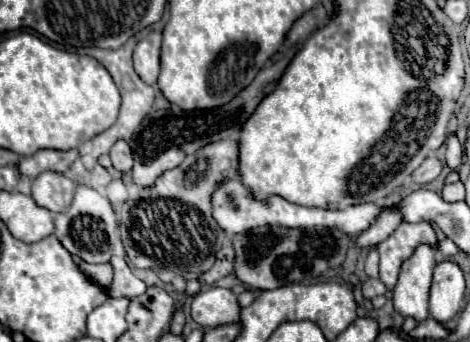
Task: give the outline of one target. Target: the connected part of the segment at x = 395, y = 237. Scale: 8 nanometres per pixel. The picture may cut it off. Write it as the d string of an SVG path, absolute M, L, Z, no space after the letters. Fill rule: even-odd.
M402 222L378 246L378 254L380 254L380 280L382 280L382 284L388 290L392 290L396 286L402 262L406 262L420 244L428 244L434 250L438 248L436 232L434 232L434 228L428 222L416 222L416 224Z

